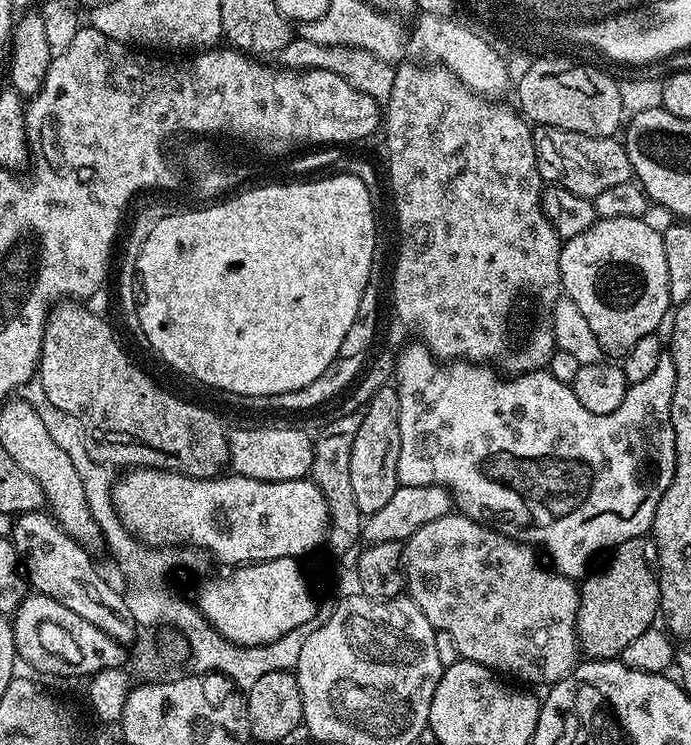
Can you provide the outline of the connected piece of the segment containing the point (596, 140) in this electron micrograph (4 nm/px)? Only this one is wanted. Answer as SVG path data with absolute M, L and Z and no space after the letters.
M537 125L532 137L535 142L536 168L541 179L580 197L592 200L600 192L631 181L633 177L629 155L626 154L623 141L617 137L592 136L544 125Z

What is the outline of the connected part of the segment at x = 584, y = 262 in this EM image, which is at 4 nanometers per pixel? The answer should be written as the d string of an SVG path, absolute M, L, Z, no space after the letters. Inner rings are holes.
M638 217L596 219L582 234L563 241L560 250L560 287L563 295L582 310L594 338L609 357L623 358L642 338L653 335L656 327L670 312L670 282L666 275L666 250L662 246L662 232Z

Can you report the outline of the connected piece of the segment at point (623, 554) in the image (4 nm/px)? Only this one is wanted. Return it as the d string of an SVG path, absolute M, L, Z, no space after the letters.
M648 538L627 540L614 549L613 556L616 557L601 572L593 571L580 588L576 639L580 641L581 653L590 660L617 659L631 640L638 638L638 634L642 634L657 623L656 616L658 617L660 612L660 577L653 564L657 559L655 543Z

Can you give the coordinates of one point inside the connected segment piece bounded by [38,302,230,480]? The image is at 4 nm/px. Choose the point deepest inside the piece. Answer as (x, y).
(130, 422)

